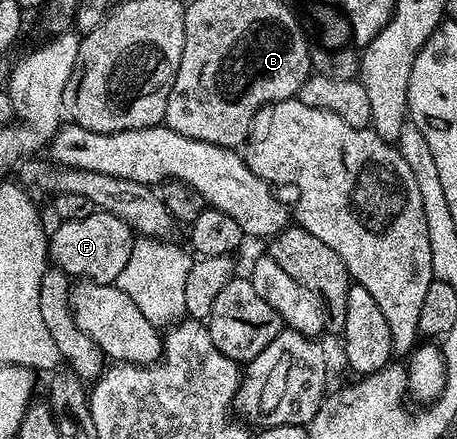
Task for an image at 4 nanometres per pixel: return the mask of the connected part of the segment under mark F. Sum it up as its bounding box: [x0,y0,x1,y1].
[48,211,134,284]

